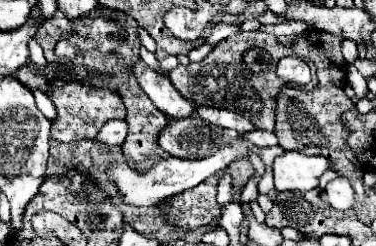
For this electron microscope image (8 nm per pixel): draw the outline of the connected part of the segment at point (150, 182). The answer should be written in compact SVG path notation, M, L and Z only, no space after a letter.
M236 137L236 139L232 139L230 143L226 143L220 151L216 151L214 155L210 155L210 157L206 157L206 159L190 161L190 159L180 159L180 157L168 157L166 161L158 161L158 163L156 163L150 171L146 171L146 173L134 171L128 163L114 163L114 165L110 165L108 175L110 175L110 179L118 185L118 191L120 191L120 195L122 195L122 199L124 199L126 203L132 203L132 205L154 205L154 203L160 203L160 201L172 197L172 195L178 195L178 193L184 193L186 189L196 187L198 183L206 181L210 175L214 175L214 173L226 169L234 159L246 157L250 149L258 151L258 155L262 157L262 161L264 161L266 167L272 165L272 161L284 153L284 149L282 149L280 145L276 145L276 147L254 147L250 141L244 141L244 139Z

